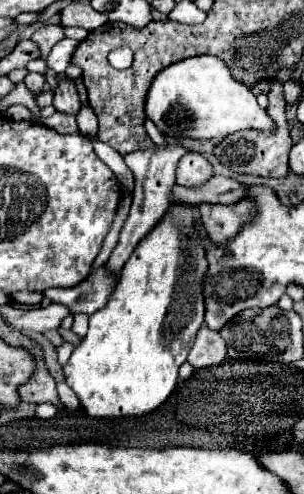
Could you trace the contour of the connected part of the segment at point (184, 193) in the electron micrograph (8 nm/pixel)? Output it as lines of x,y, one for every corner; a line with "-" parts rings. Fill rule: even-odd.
213,176
205,186
199,188
173,188
173,200
185,202
191,206
199,206
201,202
217,202
217,204
233,204
247,196
249,186
227,176

